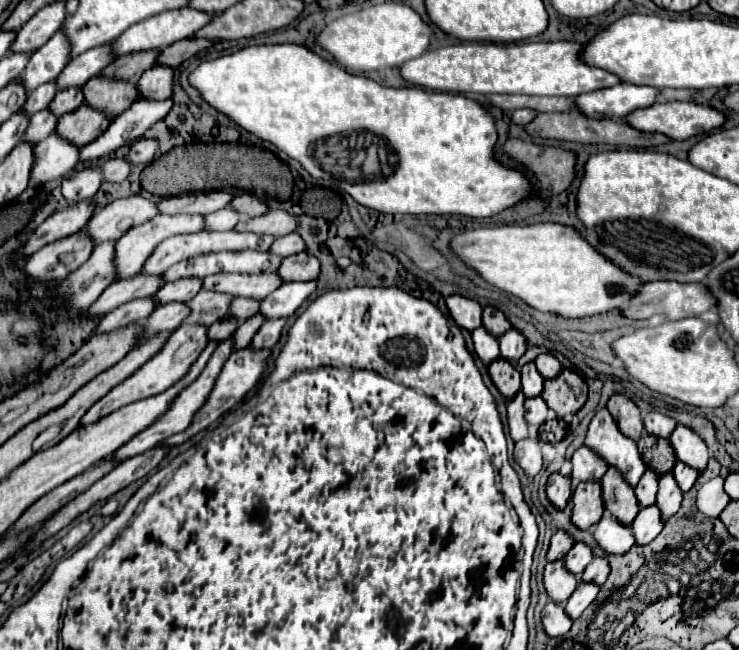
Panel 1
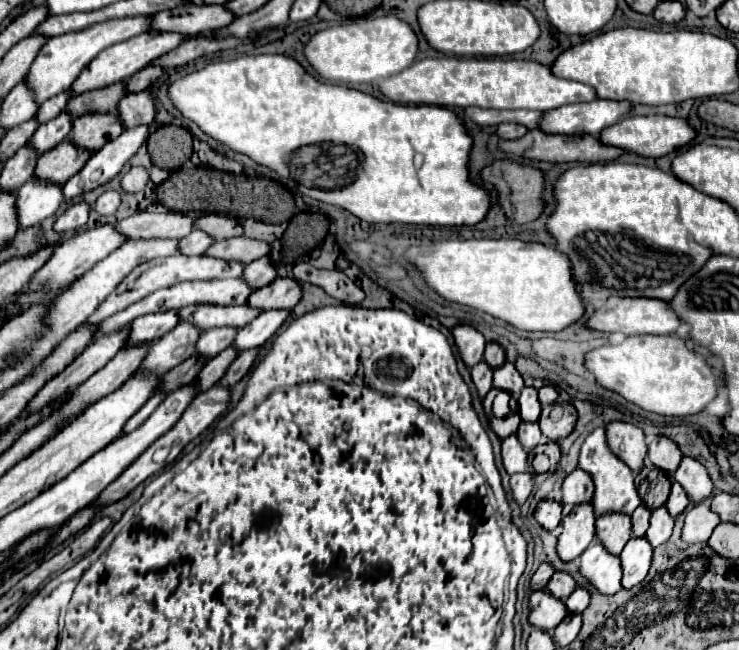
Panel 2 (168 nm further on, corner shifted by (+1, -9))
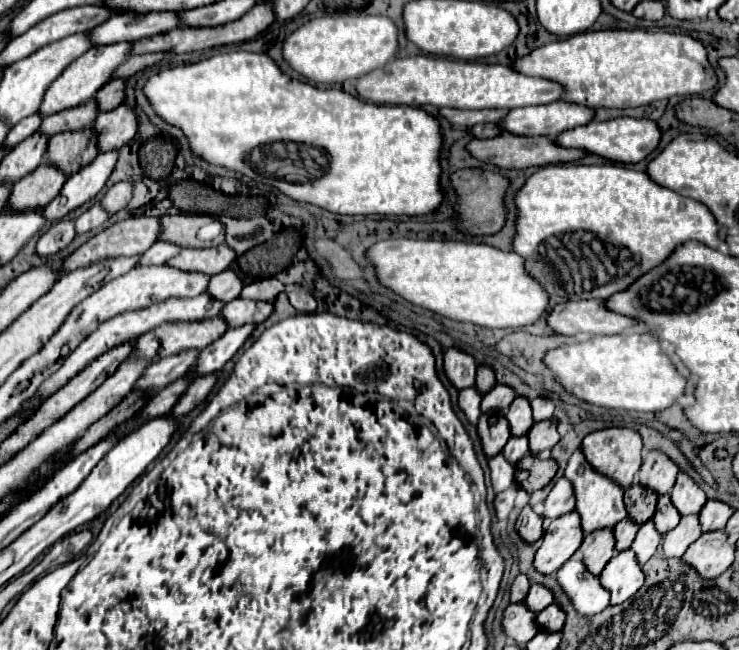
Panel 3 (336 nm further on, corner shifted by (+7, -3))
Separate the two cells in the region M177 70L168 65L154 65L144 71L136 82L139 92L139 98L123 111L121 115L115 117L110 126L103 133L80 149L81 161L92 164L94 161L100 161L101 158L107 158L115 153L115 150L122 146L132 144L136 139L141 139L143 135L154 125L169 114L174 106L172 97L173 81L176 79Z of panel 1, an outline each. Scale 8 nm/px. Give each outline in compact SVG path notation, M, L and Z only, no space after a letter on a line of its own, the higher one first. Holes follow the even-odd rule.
M157 64L147 69L136 82L139 98L151 100L171 98L176 76L177 70L168 65Z
M136 99L131 107L115 117L97 139L80 149L81 161L92 164L113 155L120 147L141 139L152 125L169 114L174 106L172 100Z

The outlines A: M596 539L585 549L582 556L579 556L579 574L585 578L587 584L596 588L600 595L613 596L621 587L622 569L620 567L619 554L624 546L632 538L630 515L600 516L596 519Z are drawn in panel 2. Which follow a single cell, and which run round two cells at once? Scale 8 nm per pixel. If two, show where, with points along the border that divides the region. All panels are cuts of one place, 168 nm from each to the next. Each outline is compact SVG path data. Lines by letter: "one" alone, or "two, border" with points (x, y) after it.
A: two, border (596, 539), (609, 554), (617, 557)

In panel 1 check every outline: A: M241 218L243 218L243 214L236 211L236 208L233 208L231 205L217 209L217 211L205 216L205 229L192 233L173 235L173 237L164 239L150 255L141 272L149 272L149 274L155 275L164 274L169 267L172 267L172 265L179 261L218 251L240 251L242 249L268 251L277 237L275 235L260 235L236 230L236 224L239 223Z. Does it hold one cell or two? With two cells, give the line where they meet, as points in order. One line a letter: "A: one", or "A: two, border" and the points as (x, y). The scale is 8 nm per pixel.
A: two, border (205, 229), (220, 230), (234, 229)

